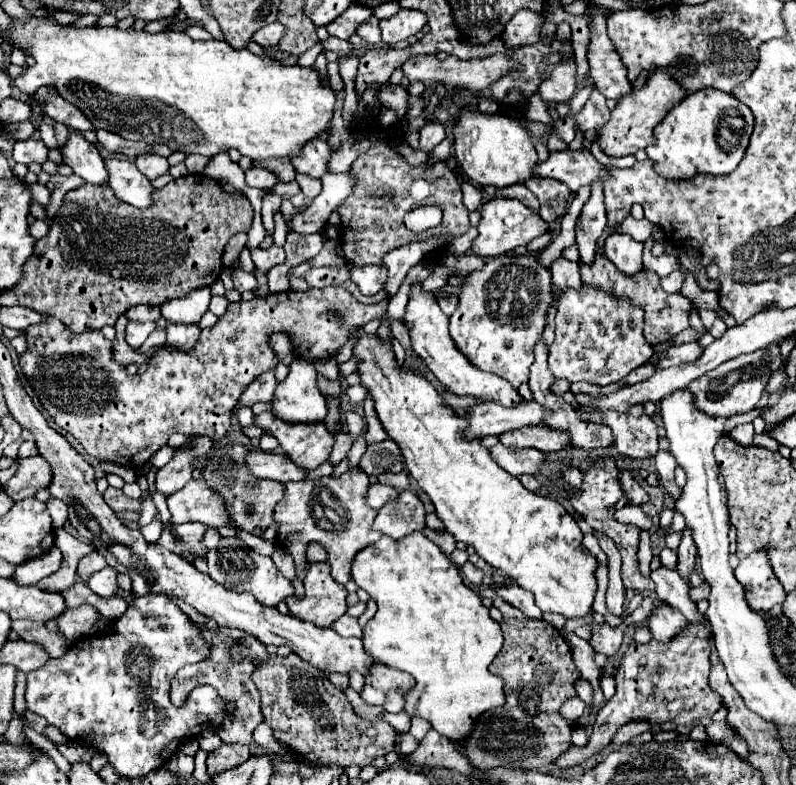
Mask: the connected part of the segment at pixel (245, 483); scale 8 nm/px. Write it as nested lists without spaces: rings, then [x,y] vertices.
[[[241,444],[211,450],[205,458],[205,470],[201,472],[201,478],[207,482],[207,486],[213,492],[221,494],[225,506],[229,506],[229,514],[233,514],[233,522],[241,530],[261,536],[269,528],[269,524],[273,522],[273,508],[283,498],[285,484],[249,474],[249,468],[245,466],[247,454],[249,454],[249,450]]]

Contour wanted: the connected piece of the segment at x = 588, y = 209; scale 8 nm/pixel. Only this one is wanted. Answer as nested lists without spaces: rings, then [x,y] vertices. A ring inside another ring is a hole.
[[[597,182],[597,186],[591,188],[591,198],[583,206],[583,212],[577,222],[577,244],[581,262],[591,264],[595,256],[595,244],[597,238],[603,234],[607,226],[607,210],[603,204],[603,184]]]

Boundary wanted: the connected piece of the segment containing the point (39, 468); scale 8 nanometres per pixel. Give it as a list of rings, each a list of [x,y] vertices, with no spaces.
[[[41,456],[21,458],[17,472],[5,484],[5,492],[9,494],[9,498],[13,498],[13,502],[19,502],[23,498],[35,496],[35,492],[47,488],[49,482],[51,482],[51,468]]]

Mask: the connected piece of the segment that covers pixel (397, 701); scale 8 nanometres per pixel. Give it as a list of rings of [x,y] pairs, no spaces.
[[[393,692],[393,694],[385,696],[383,710],[385,710],[385,712],[393,712],[393,714],[397,714],[397,712],[401,712],[401,710],[403,710],[403,704],[405,704],[403,696],[401,696],[401,694],[397,694],[397,692]]]

